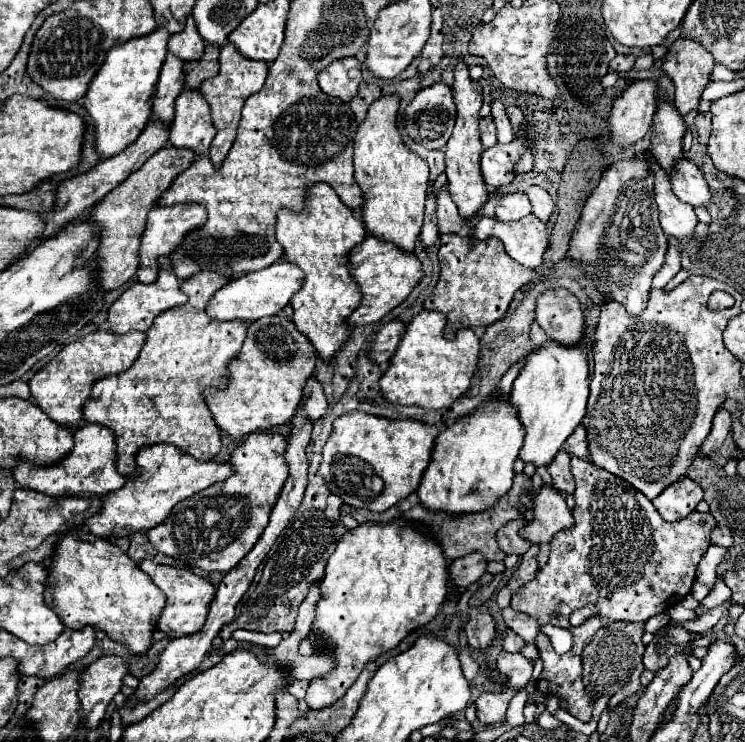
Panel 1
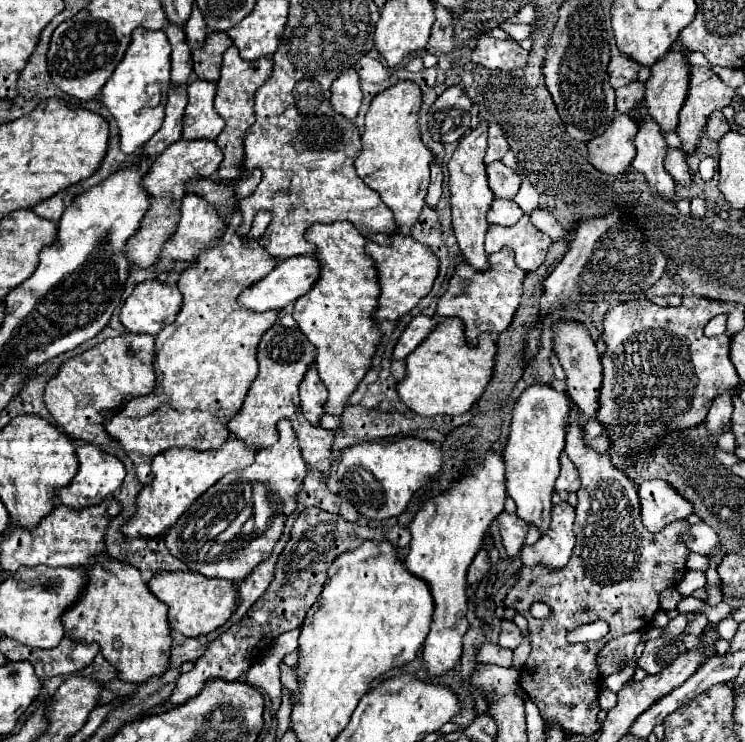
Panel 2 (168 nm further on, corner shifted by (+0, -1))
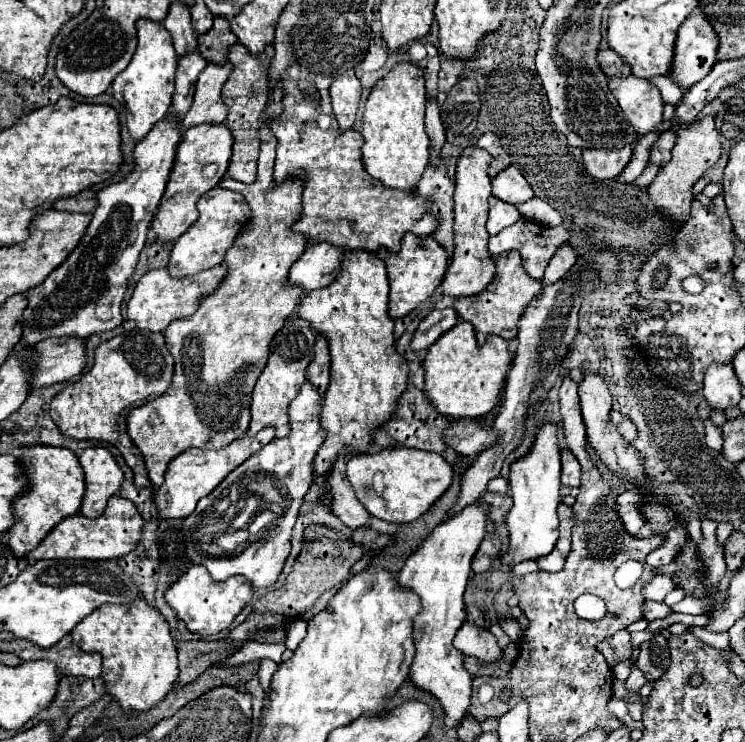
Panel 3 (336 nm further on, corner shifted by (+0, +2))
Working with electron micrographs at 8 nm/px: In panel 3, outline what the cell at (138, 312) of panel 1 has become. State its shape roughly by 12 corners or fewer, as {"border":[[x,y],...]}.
{"border":[[226,262],[186,280],[166,268],[136,282],[126,308],[142,330],[164,332],[224,282]]}

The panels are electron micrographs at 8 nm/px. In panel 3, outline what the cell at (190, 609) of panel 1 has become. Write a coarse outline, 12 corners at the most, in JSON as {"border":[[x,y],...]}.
{"border":[[192,566],[166,602],[200,636],[226,630],[252,600],[246,578]]}

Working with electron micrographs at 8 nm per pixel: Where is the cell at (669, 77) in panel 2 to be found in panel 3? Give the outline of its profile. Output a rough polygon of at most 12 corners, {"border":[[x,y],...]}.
{"border":[[696,6],[678,30],[670,78],[688,90],[716,64],[718,38]]}

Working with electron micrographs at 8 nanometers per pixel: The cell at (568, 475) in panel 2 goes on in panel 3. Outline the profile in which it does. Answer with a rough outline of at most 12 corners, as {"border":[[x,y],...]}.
{"border":[[562,450],[562,484],[580,486],[580,464]]}

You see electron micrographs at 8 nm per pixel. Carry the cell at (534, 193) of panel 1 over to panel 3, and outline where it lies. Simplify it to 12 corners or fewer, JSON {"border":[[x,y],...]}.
{"border":[[562,246],[550,260],[542,284],[564,278],[576,264],[572,246]]}

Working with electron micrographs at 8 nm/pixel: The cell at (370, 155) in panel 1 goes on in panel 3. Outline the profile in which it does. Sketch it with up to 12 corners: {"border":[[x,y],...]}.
{"border":[[396,64],[362,116],[364,168],[414,190],[430,156],[424,70]]}

